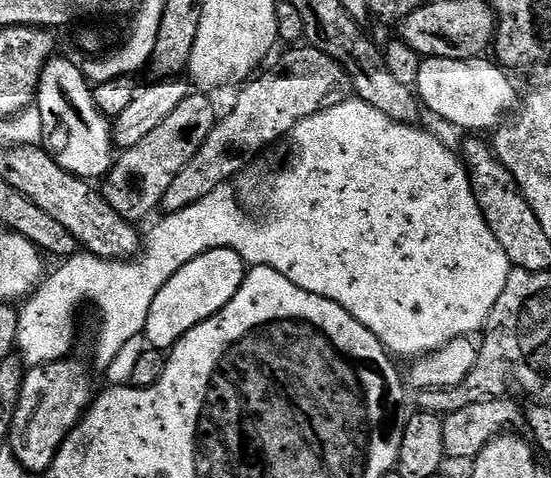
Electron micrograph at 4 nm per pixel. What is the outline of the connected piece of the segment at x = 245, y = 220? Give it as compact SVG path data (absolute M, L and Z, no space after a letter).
M359 99L343 101L338 103L338 107L330 107L326 111L310 115L310 119L302 119L302 123L298 123L298 127L292 129L291 141L292 154L289 155L288 162L277 173L268 173L265 177L241 176L235 184L229 183L210 191L210 195L206 195L206 199L198 199L198 203L177 213L161 216L161 221L149 233L146 233L146 240L143 242L142 252L139 255L127 261L108 261L105 257L96 257L93 253L80 251L76 256L69 257L63 263L57 264L60 266L53 273L51 270L41 282L40 288L19 306L20 319L16 348L20 360L28 367L49 365L55 361L65 360L71 354L68 352L71 351L72 344L76 341L76 312L87 301L93 301L97 311L100 312L100 334L96 337L96 361L100 367L114 363L114 358L118 356L118 351L122 351L125 343L130 343L130 339L143 334L155 296L182 267L211 249L230 248L244 257L248 267L268 265L274 271L286 275L286 279L290 279L290 283L302 287L302 291L322 295L326 299L346 307L346 311L350 311L350 315L354 315L354 319L358 319L358 323L362 323L362 327L374 331L377 339L384 344L384 348L397 358L420 357L409 367L408 373L406 369L407 384L411 388L413 385L414 390L452 389L466 380L471 369L475 366L478 349L475 344L472 346L464 337L470 336L471 333L478 332L477 334L479 334L485 328L488 316L494 310L494 305L498 303L499 296L502 295L503 289L506 287L507 277L514 266L508 262L506 251L502 251L502 243L498 243L498 239L494 239L494 231L490 231L490 227L478 207L476 197L472 193L472 184L468 178L468 169L463 160L457 154L455 157L434 134L427 133L424 127L398 123L394 119L390 119L390 115L382 115L382 111L378 111L378 107L370 107L370 103Z

